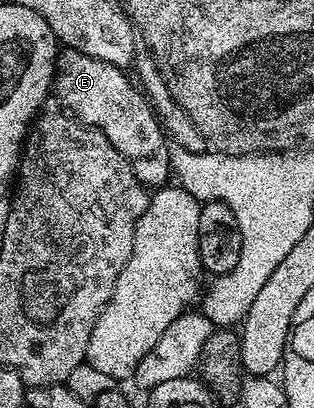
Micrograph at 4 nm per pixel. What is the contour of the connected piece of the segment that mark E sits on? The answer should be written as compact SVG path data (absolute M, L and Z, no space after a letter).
M64 47L56 55L54 93L64 100L63 108L77 121L102 131L102 135L106 135L106 139L114 143L116 150L128 158L134 175L144 186L163 187L169 184L172 172L170 141L160 118L156 116L152 102L128 75L125 70L102 59L94 59L77 49Z

